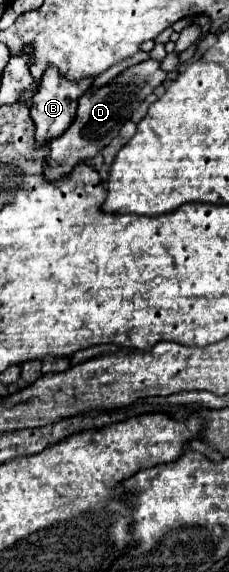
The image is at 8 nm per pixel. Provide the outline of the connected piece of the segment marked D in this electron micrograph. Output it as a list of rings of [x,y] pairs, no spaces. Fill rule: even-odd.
[[[150,58],[136,66],[130,66],[108,86],[104,86],[96,92],[86,92],[86,96],[82,96],[78,102],[78,112],[76,112],[76,118],[74,118],[70,130],[66,130],[66,134],[62,134],[62,138],[56,138],[54,142],[50,142],[50,154],[44,162],[44,178],[48,182],[60,180],[62,176],[68,176],[78,164],[96,156],[112,138],[118,136],[120,128],[124,126],[126,120],[130,120],[130,116],[138,108],[138,104],[148,94],[152,94],[152,90],[158,84],[162,84],[164,78],[166,78],[166,72],[160,68],[160,62]]]

